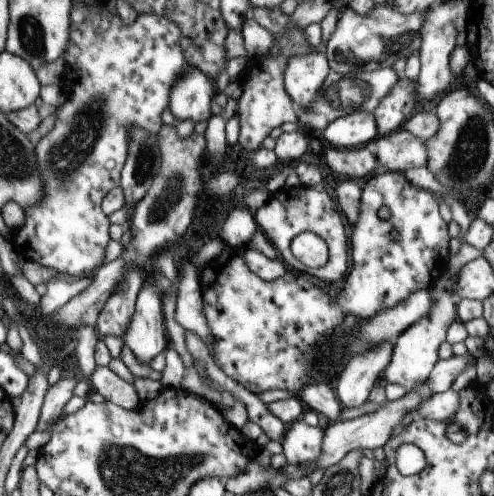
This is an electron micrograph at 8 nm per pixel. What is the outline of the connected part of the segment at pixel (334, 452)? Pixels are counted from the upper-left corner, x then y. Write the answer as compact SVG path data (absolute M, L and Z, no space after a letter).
M427 384L420 385L415 393L407 391L404 396L393 401L383 403L381 407L370 414L353 418L352 420L343 420L342 422L323 423L323 432L321 440L320 456L314 461L313 468L325 469L334 463L337 463L347 452L352 449L365 450L377 449L383 447L389 439L391 429L395 427L405 413L416 416L416 407L426 398L432 391L428 390Z

